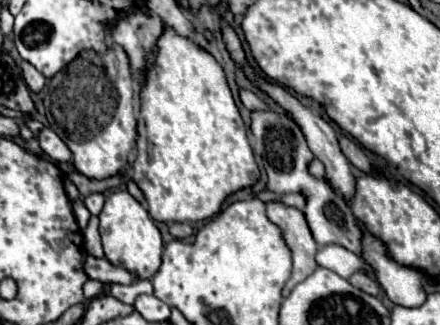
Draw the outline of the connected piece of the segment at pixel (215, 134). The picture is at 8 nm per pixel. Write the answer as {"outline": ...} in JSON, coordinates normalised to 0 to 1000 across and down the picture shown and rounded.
{"outline":[[[373,89],[359,120],[359,175],[336,218],[332,262],[318,280],[314,354],[314,483],[305,495],[305,557],[336,612],[336,655],[368,686],[445,686],[500,655],[518,600],[577,575],[591,551],[573,452],[564,440],[555,372],[532,323],[505,206],[482,169],[459,157],[432,120]]]}

